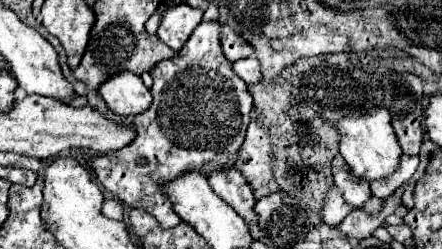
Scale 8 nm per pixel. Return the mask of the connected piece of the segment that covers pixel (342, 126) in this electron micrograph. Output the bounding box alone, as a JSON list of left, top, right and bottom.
[336,105,402,181]

